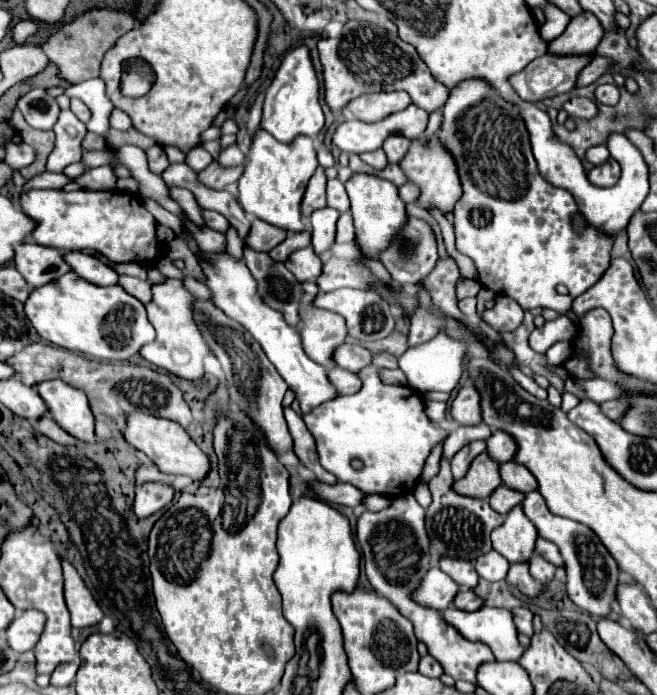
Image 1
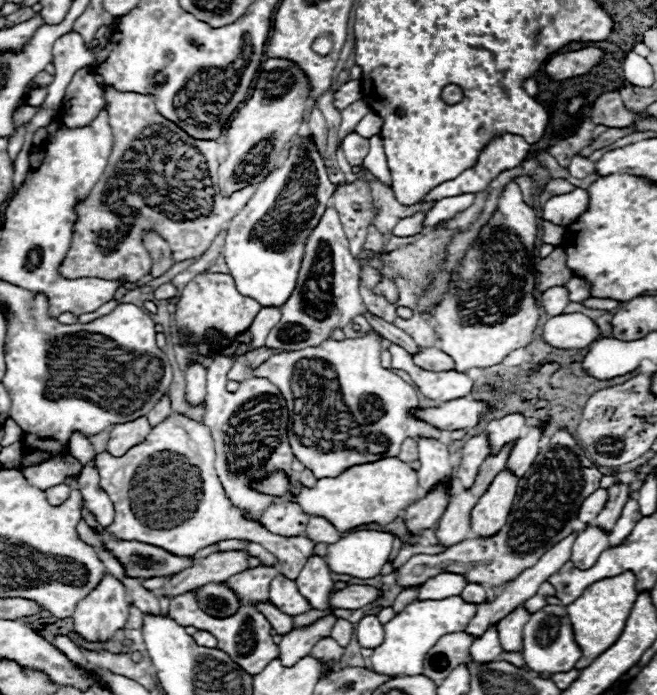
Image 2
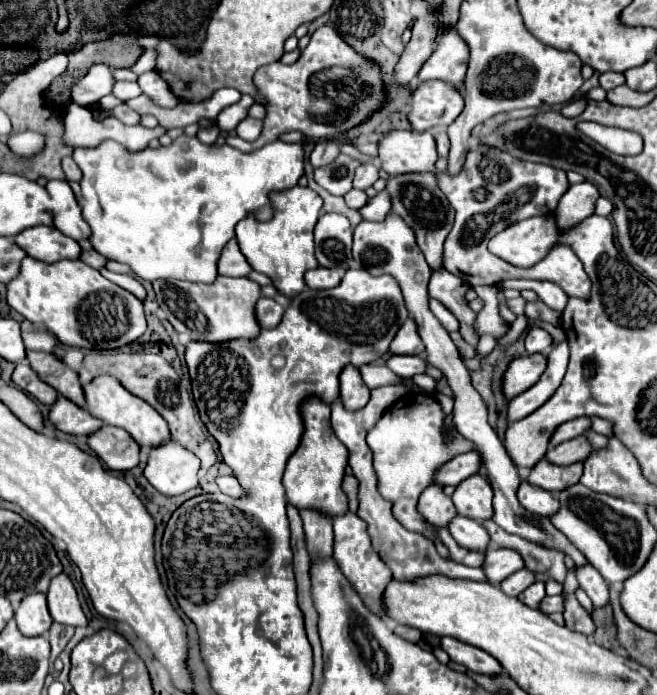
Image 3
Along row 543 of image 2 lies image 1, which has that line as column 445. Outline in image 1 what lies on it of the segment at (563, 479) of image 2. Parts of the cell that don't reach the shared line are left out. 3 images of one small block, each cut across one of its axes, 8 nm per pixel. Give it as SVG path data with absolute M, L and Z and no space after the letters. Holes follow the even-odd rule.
M440 462L440 472L436 478L430 480L428 488L432 492L432 504L426 510L426 532L430 538L432 554L438 558L462 558L462 560L476 560L480 554L486 554L492 550L490 532L504 522L504 516L496 514L486 500L466 498L452 490L452 474L450 464Z

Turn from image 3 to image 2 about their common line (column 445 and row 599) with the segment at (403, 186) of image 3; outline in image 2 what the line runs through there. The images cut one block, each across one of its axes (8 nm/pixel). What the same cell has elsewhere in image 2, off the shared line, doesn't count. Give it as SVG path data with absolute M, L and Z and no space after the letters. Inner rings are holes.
M214 582L214 584L204 584L202 588L194 588L198 596L198 606L214 618L226 618L238 612L240 600L238 596L224 586L224 582Z

